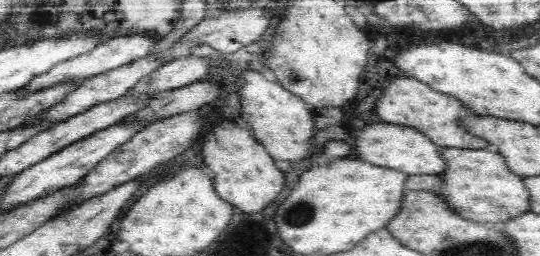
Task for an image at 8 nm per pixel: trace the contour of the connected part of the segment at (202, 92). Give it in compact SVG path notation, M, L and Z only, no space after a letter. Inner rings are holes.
M198 81L177 90L160 92L149 98L143 108L137 108L135 112L123 116L119 122L115 122L115 125L129 125L143 129L172 116L201 109L215 101L218 95L218 85L211 85L205 81Z

